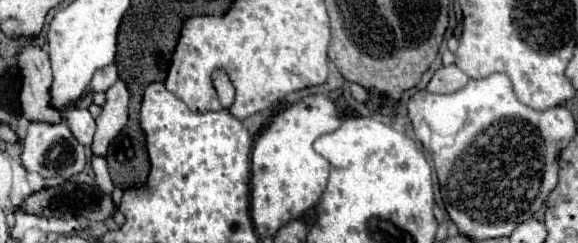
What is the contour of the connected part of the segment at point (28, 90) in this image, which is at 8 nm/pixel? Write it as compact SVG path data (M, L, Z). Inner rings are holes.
M29 45L17 51L17 63L21 69L21 113L29 121L59 123L61 111L49 107L51 95L51 65L49 55L39 45Z

